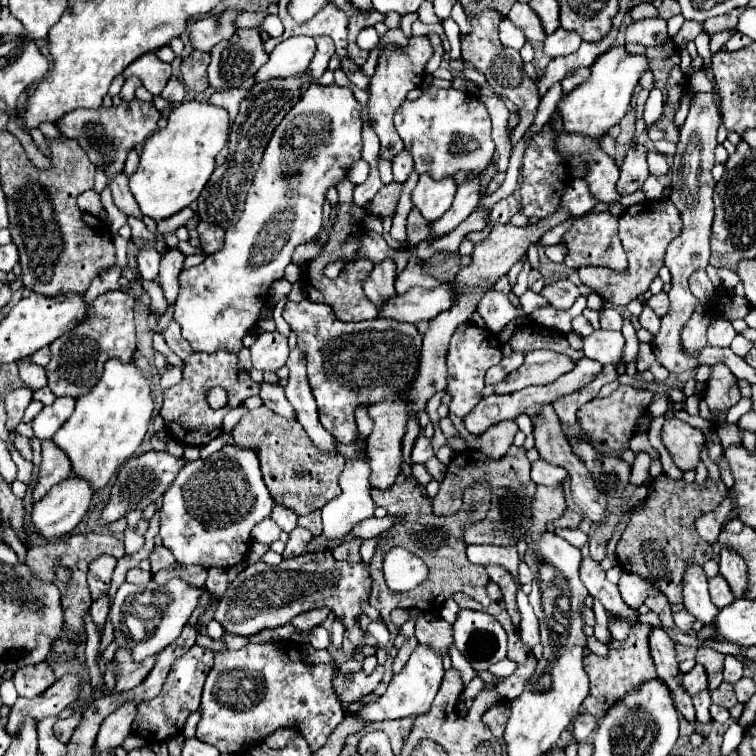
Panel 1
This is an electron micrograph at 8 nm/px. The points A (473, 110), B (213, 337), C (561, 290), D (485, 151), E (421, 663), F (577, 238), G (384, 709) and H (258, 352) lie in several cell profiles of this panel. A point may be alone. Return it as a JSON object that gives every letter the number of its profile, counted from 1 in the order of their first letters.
{"A":1,"B":2,"C":3,"D":1,"E":4,"F":5,"G":4,"H":6}

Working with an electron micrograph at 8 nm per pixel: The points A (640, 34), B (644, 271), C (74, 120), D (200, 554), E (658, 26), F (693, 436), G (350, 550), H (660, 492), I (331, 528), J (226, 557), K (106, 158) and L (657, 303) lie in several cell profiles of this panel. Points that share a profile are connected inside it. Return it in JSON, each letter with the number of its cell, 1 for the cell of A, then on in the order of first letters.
{"A":1,"B":2,"C":3,"D":4,"E":1,"F":5,"G":6,"H":7,"I":8,"J":4,"K":3,"L":9}

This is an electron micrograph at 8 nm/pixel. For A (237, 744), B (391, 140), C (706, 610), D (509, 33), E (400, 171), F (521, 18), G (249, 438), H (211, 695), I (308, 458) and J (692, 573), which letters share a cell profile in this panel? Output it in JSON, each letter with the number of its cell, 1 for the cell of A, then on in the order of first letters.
{"A":1,"B":2,"C":3,"D":4,"E":5,"F":6,"G":7,"H":1,"I":7,"J":3}

